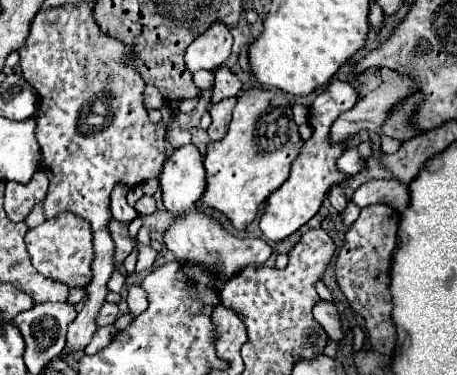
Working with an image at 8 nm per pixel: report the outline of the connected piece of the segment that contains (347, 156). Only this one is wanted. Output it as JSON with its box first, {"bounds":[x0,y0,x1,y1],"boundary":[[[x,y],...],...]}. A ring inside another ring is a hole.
{"bounds":[335,140,365,176],"boundary":[[[347,140],[345,142],[345,150],[337,158],[335,164],[337,164],[337,170],[341,174],[347,174],[347,176],[353,176],[353,174],[357,174],[357,172],[361,172],[365,168],[365,162],[359,158],[357,148],[353,146],[353,140]]]}

